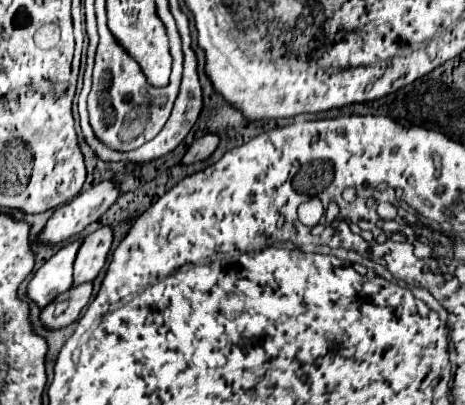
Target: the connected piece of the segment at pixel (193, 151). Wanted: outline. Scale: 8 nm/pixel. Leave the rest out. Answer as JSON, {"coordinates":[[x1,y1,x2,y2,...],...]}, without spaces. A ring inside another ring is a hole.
{"coordinates":[[204,135,200,139,194,139,194,143,188,147,186,155,182,157,182,165,192,165,194,161,208,159,214,153,216,147,218,147,218,137,216,135]]}

